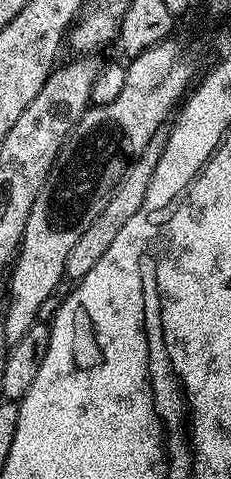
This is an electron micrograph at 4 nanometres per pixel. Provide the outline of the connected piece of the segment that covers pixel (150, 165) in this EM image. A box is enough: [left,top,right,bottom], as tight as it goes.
[65,134,165,281]

